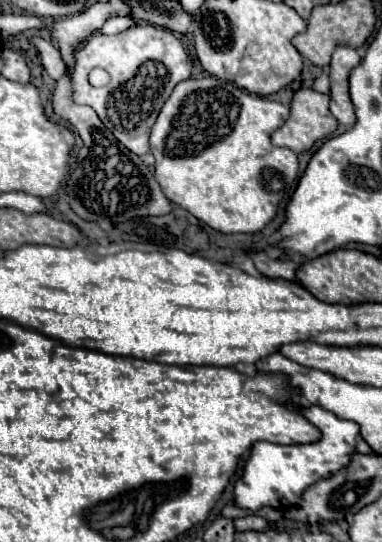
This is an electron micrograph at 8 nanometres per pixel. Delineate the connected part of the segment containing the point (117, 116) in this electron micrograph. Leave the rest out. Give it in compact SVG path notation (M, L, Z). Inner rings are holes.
M132 25L118 35L94 35L74 53L74 101L90 105L106 129L132 153L148 153L148 135L162 109L162 103L170 97L176 83L190 77L192 61L182 43L166 29L154 25ZM94 67L106 67L110 83L106 87L88 85L88 73Z

